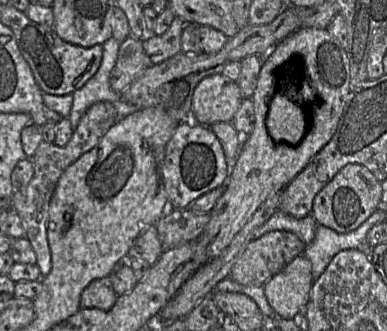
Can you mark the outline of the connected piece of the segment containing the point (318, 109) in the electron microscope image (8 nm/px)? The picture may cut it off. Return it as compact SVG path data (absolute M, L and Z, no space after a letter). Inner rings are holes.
M300 28L269 51L264 57L257 87L251 98L255 110L255 127L251 134L244 138L241 151L232 164L232 173L227 180L227 186L209 214L208 224L202 234L194 240L197 244L204 244L207 262L219 256L268 197L274 192L282 191L331 140L338 128L350 93L348 55L327 29ZM292 55L298 55L296 61L299 68L287 69L283 64ZM305 66L314 66L314 82L306 82ZM292 72L296 73L291 77ZM295 80L299 82L293 87ZM308 83L314 92L312 96L305 93ZM279 91L290 92L294 97L295 93L301 97L308 97L310 108L308 112L305 110L305 113L309 128L305 129L304 138L298 145L277 144L267 131L266 118L270 103Z

